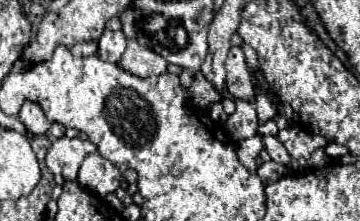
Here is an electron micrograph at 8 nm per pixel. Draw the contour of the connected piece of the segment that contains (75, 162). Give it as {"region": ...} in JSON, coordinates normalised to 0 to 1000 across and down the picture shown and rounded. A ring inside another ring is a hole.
{"region":[[[175,615],[142,652],[142,670],[125,706],[125,751],[147,787],[169,787],[175,805],[214,824],[214,778],[219,778],[231,715],[264,679],[269,670],[247,633]]]}

